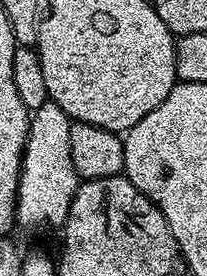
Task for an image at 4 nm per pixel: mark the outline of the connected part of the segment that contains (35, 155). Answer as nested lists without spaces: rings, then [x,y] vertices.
[[[53,102],[32,111],[29,120],[29,138],[25,142],[25,155],[21,161],[21,175],[17,189],[16,221],[25,226],[37,226],[40,222],[64,223],[69,215],[71,200],[75,196],[79,179],[71,160],[70,118]]]

